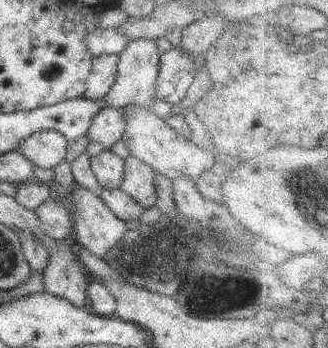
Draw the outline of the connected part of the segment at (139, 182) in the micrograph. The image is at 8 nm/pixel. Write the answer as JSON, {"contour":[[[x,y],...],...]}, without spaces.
{"contour":[[[135,156],[124,159],[124,178],[120,189],[130,195],[144,209],[155,206],[155,171]]]}

